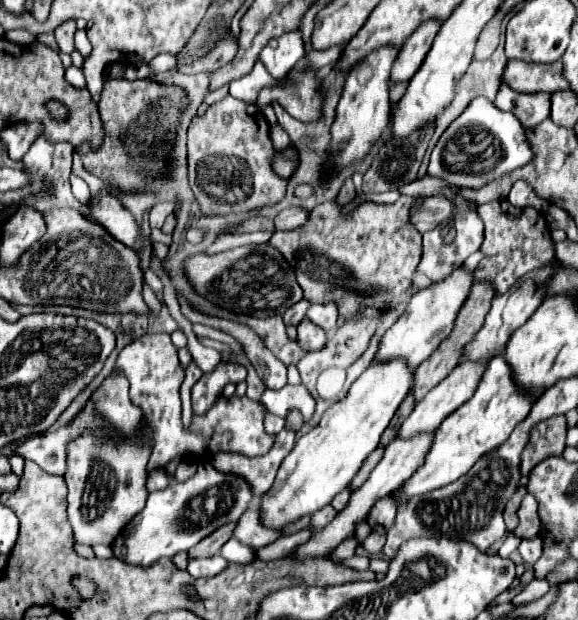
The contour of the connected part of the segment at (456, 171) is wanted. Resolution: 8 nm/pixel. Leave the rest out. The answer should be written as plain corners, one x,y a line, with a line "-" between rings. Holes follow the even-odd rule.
480,96
470,102
470,106
446,128
442,138
432,150
428,176
442,178
452,186
478,190
486,186
486,182
494,182
494,178
502,178
522,166
532,162
534,152
530,150
530,140
526,138
526,130
514,114
498,110
488,98
-
458,138
470,138
470,142
460,142

